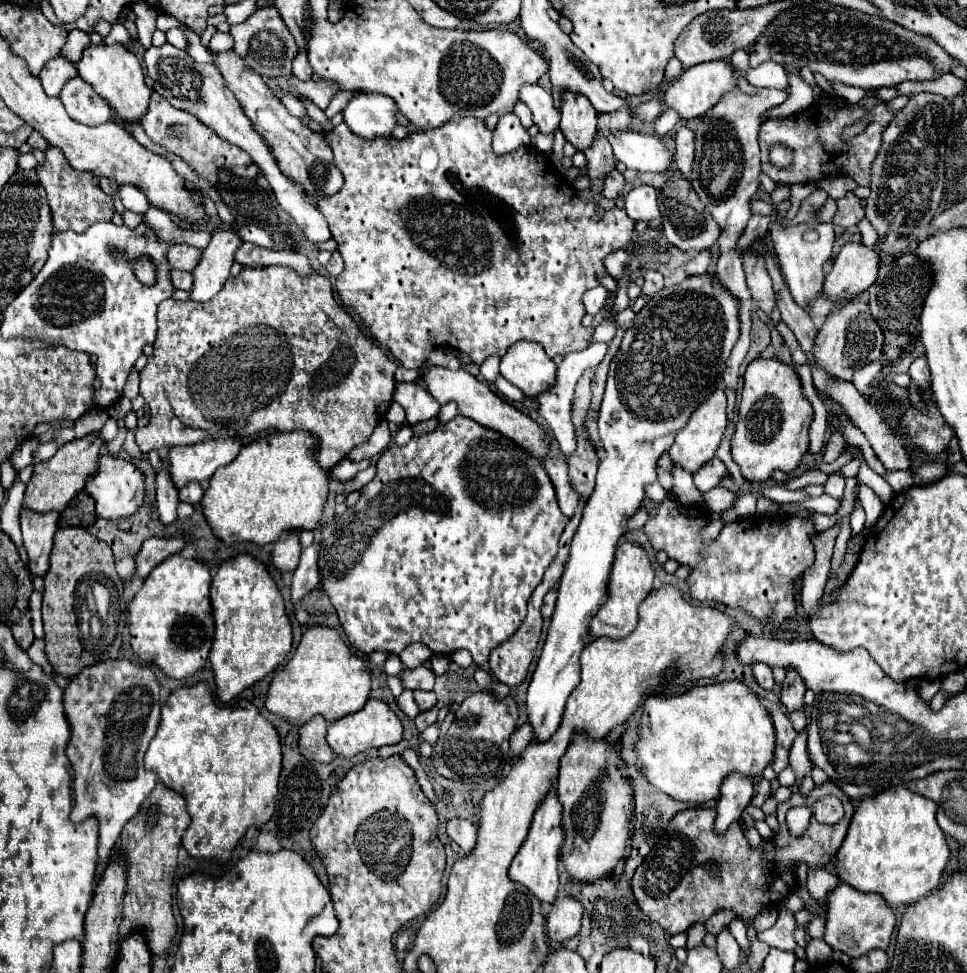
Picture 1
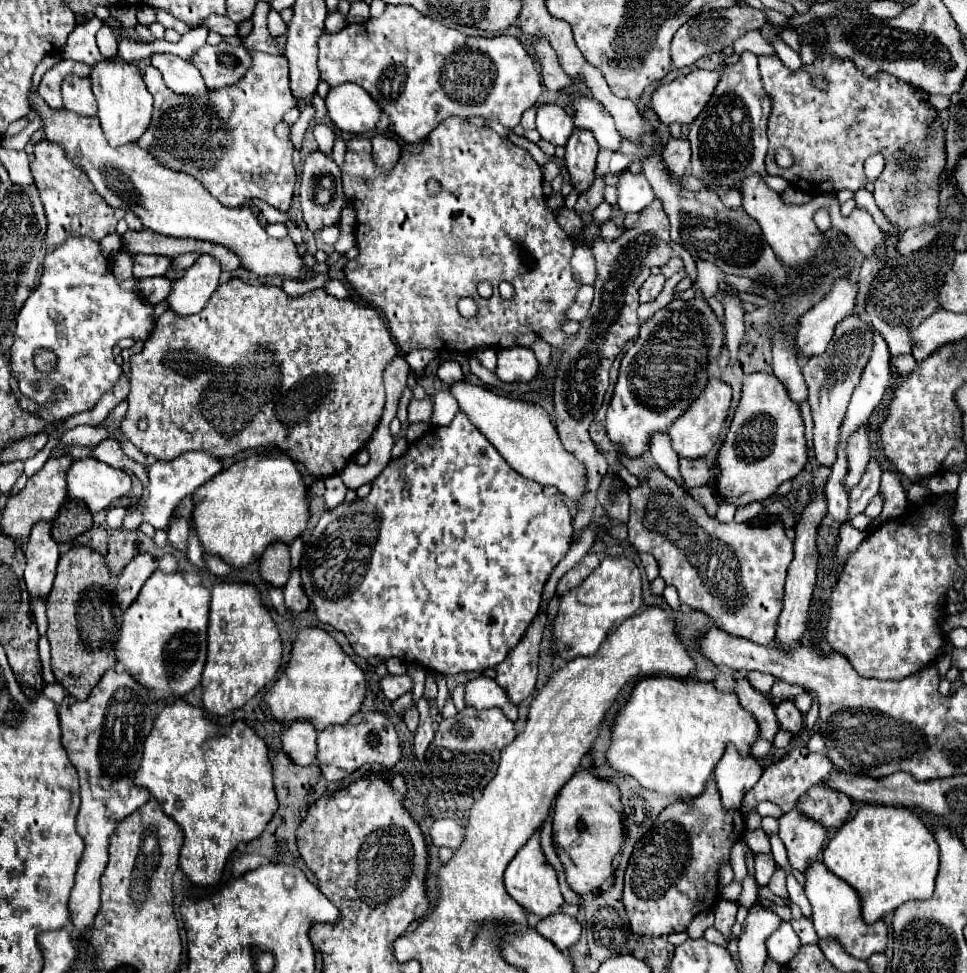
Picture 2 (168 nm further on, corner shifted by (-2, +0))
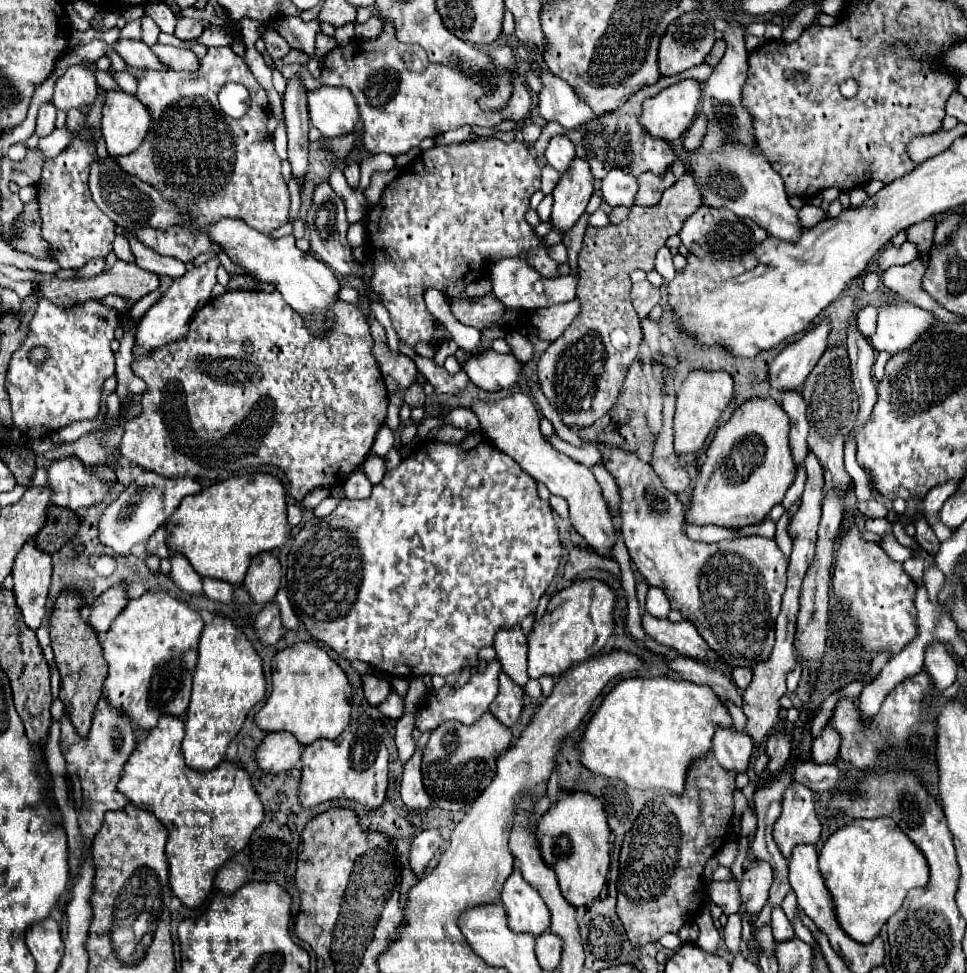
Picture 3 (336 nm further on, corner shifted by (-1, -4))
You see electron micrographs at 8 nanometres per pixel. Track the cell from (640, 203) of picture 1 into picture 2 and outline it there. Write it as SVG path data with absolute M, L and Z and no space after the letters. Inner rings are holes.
M623 170L619 174L617 182L617 206L629 214L629 212L641 212L645 206L653 202L655 194L643 174L633 174L629 170Z

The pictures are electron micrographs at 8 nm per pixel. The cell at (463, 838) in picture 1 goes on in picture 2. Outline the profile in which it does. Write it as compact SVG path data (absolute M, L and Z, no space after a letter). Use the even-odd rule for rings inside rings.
M441 818L441 820L433 822L429 836L431 836L433 846L437 846L437 848L447 846L447 848L455 850L463 842L463 828L451 818Z

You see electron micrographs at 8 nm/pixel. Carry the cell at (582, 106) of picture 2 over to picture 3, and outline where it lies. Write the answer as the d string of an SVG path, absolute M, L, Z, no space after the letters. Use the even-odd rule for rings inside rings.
M542 68L540 78L544 82L544 88L540 92L538 110L546 120L554 120L568 130L578 130L584 124L598 120L592 108L586 106L586 102L582 102L574 90L550 70Z

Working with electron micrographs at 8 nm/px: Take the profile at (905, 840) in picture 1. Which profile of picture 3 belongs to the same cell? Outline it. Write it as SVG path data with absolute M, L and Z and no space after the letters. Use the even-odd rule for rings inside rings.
M858 818L852 824L838 828L824 844L820 852L820 872L834 898L834 908L840 926L856 942L872 942L888 918L902 906L908 890L928 884L930 868L922 850L904 834L904 830L892 818Z

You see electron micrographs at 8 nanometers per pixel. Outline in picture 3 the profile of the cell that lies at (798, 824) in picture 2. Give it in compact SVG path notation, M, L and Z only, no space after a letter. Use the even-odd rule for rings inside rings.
M792 782L784 792L782 814L774 824L774 842L778 844L782 856L790 860L794 846L816 844L822 834L822 822L814 810L814 796L806 786Z

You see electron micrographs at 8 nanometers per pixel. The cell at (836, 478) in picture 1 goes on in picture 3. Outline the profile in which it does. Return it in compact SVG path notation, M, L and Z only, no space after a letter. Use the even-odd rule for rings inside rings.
M868 304L858 312L858 328L866 338L870 338L870 334L874 334L876 318L878 318L878 308L876 306Z

